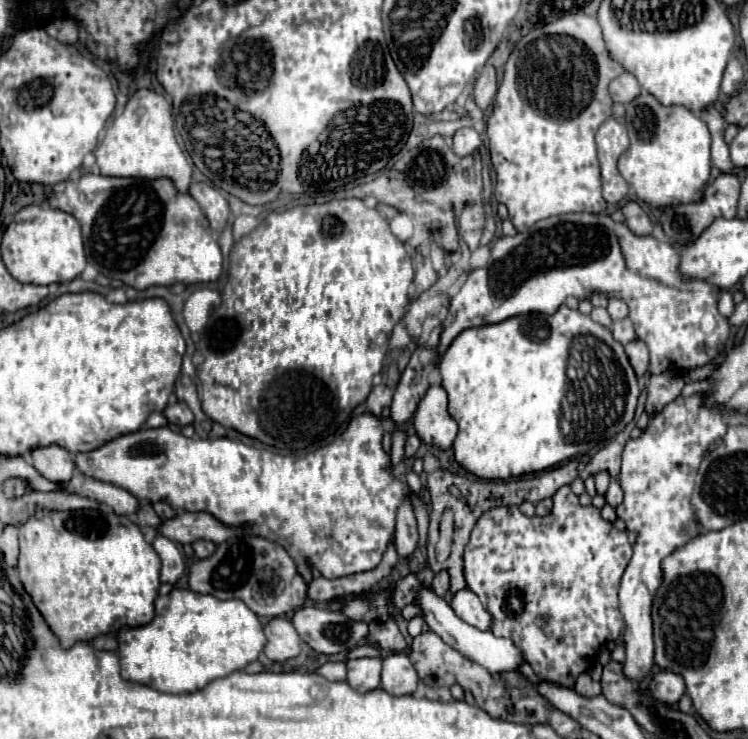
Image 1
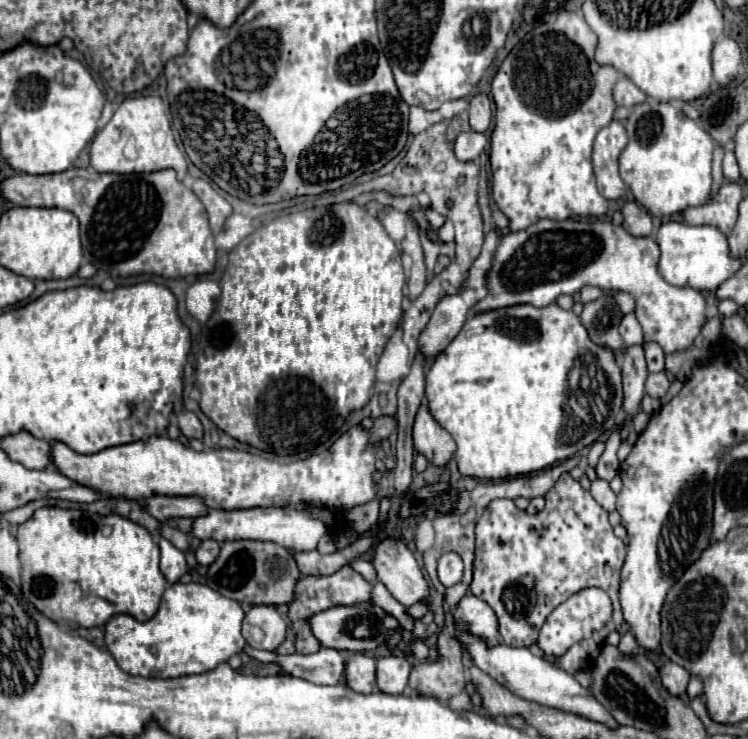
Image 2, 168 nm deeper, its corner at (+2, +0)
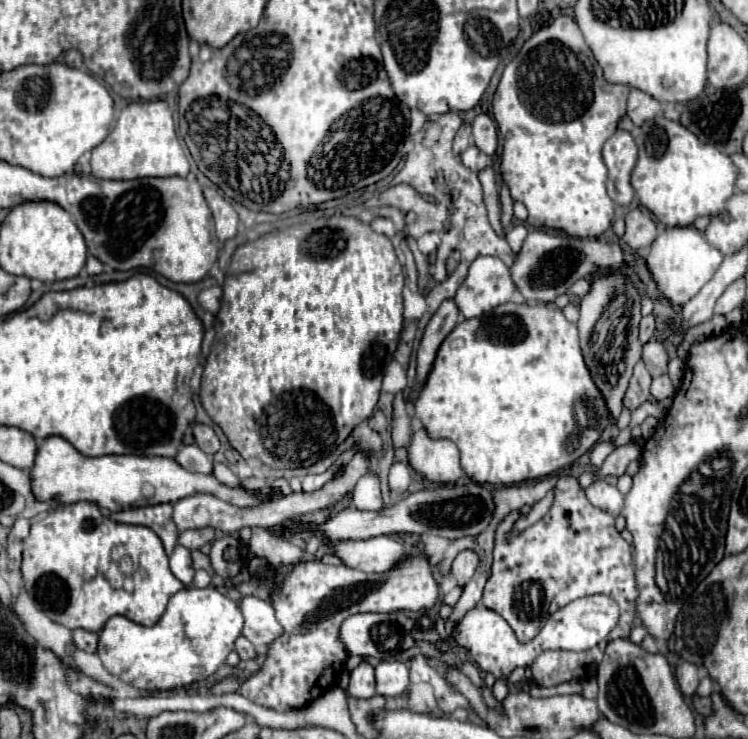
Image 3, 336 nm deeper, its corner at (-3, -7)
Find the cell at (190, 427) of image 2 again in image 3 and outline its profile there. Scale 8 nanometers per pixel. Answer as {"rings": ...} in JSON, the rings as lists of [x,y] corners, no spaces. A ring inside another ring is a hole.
{"rings":[[[194,424],[192,426],[192,434],[194,434],[194,440],[198,444],[198,448],[206,454],[214,454],[218,448],[220,448],[220,442],[218,442],[218,436],[216,432],[206,426],[206,424]]]}

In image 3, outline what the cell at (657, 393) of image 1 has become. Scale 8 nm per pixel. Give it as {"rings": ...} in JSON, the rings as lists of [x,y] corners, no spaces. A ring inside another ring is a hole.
{"rings":[[[666,374],[654,378],[654,380],[652,380],[652,388],[650,388],[650,392],[652,392],[652,396],[654,396],[656,400],[664,400],[664,398],[672,396],[672,394],[674,394],[674,388],[672,388],[670,378],[668,378]]]}

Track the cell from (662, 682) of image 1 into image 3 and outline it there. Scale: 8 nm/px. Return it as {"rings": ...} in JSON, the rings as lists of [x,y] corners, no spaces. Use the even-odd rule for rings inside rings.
{"rings":[[[682,662],[676,666],[676,680],[680,686],[680,692],[684,696],[694,696],[698,688],[698,668],[690,662]]]}

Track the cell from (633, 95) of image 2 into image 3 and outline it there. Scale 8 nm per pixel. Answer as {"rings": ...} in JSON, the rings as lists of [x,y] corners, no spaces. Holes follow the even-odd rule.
{"rings":[[[632,88],[630,96],[628,96],[628,116],[636,126],[642,126],[642,122],[654,118],[660,112],[662,104],[658,100],[654,100],[652,96],[648,96],[642,90]]]}

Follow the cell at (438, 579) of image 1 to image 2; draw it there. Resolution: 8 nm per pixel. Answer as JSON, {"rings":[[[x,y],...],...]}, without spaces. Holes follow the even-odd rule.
{"rings":[[[445,553],[441,559],[439,559],[439,579],[445,587],[451,587],[455,583],[461,581],[461,575],[463,575],[463,561],[457,553]]]}

